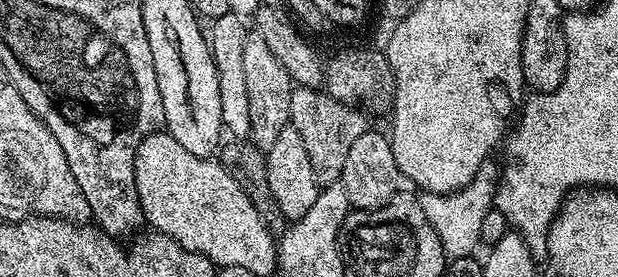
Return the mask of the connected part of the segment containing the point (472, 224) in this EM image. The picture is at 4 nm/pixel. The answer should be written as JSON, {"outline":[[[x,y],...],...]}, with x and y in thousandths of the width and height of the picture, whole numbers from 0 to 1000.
{"outline":[[[799,581],[783,585],[780,606],[765,635],[752,679],[727,704],[686,697],[681,715],[684,776],[697,805],[704,848],[717,888],[717,913],[725,935],[759,931],[770,910],[769,884],[777,884],[778,809],[791,762],[798,755],[801,679],[804,668],[804,599]]]}

